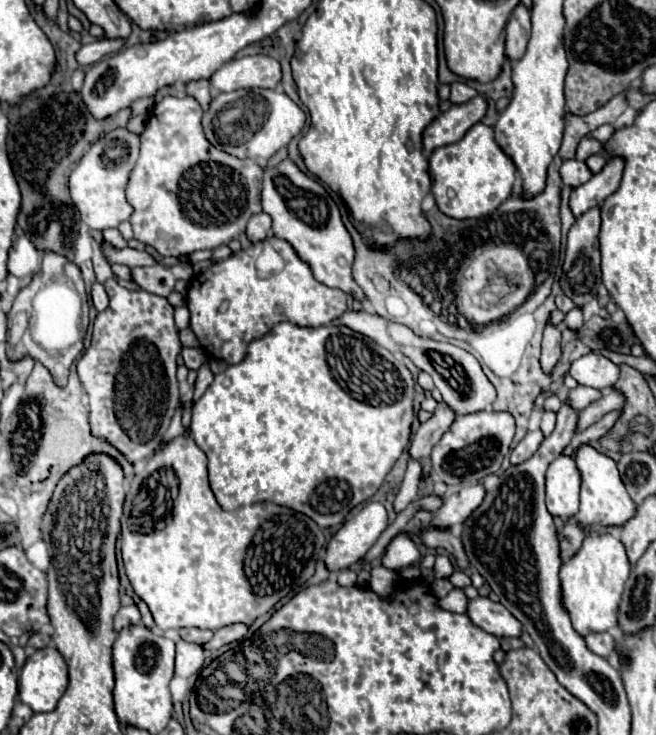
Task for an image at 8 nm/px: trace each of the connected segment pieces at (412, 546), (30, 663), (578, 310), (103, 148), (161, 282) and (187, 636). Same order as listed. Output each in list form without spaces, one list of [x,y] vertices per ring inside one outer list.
[[[398,535],[386,547],[386,557],[382,563],[384,563],[384,567],[398,571],[400,567],[412,565],[418,559],[420,559],[420,553],[418,553],[416,543],[406,535]]]
[[[38,649],[28,655],[20,671],[20,701],[36,713],[52,711],[68,687],[68,665],[54,649]]]
[[[574,307],[572,311],[568,311],[568,315],[566,315],[566,323],[570,325],[570,329],[578,329],[578,327],[584,323],[582,307]]]
[[[128,129],[110,131],[110,135],[104,135],[90,151],[80,159],[78,167],[70,175],[70,197],[80,211],[82,221],[90,229],[108,229],[118,227],[122,221],[126,221],[132,215],[132,207],[124,197],[124,187],[128,181],[128,175],[138,159],[138,135],[130,133]]]
[[[184,263],[184,265],[172,265],[172,267],[164,267],[164,265],[136,267],[132,269],[132,277],[144,291],[160,297],[168,297],[174,291],[176,281],[180,279],[188,281],[192,277],[192,265]]]
[[[180,629],[178,633],[180,633],[180,637],[182,637],[184,641],[198,643],[198,645],[206,643],[206,641],[212,637],[212,631],[202,631],[202,629]]]

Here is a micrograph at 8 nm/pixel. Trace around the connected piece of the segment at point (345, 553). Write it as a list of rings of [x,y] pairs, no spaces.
[[[376,501],[366,503],[330,539],[324,559],[326,569],[338,573],[358,563],[386,527],[388,527],[388,515],[384,505]]]

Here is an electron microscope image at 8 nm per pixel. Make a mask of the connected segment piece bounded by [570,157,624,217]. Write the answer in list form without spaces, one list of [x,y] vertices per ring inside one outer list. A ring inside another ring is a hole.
[[[610,157],[604,165],[604,169],[590,177],[584,185],[576,187],[570,197],[570,209],[576,217],[580,217],[584,211],[600,205],[606,197],[610,197],[622,179],[624,171],[624,159],[622,157]]]

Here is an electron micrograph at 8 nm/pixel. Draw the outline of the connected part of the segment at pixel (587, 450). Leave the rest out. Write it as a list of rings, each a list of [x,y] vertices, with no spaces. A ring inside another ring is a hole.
[[[582,443],[576,451],[574,461],[576,461],[576,467],[582,475],[580,511],[578,511],[578,515],[574,515],[566,521],[566,527],[558,529],[562,559],[572,557],[574,551],[578,551],[578,547],[584,539],[584,531],[580,529],[582,525],[622,525],[622,523],[626,523],[626,519],[630,519],[630,515],[634,515],[634,507],[636,507],[636,503],[630,499],[630,495],[620,479],[618,465],[612,457],[600,453],[598,449],[594,449],[588,443]]]

